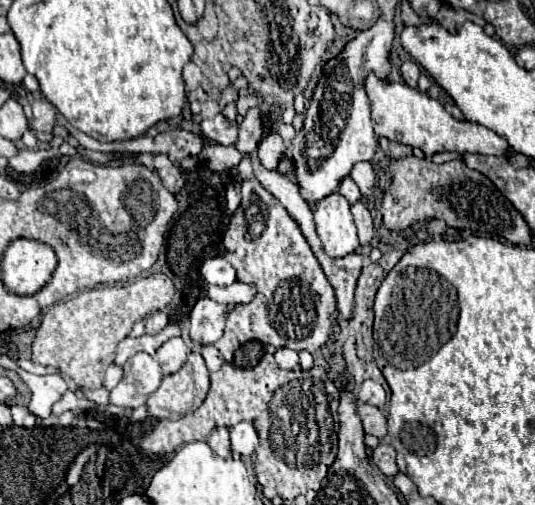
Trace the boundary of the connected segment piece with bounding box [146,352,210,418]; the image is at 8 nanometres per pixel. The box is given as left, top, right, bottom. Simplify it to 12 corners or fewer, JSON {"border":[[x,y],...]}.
{"border":[[198,352],[148,398],[152,418],[196,410],[210,388]]}

